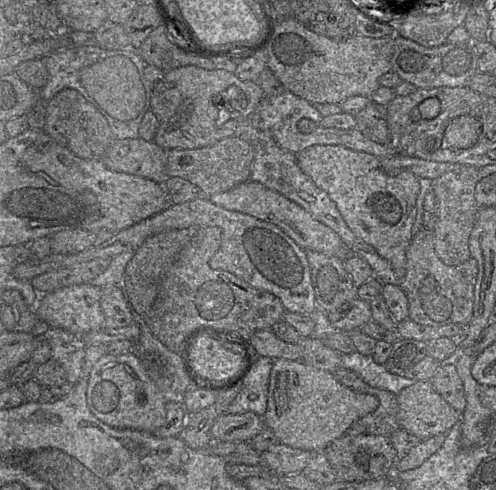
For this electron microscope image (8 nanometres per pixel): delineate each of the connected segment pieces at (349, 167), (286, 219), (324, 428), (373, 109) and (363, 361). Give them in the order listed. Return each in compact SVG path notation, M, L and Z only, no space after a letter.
M342 145L309 146L296 154L296 162L328 194L349 229L390 263L401 283L406 274L407 249L416 217L419 178L408 171L389 176L381 168L378 157Z
M248 180L227 192L213 194L208 199L211 203L226 210L240 212L274 224L305 251L320 252L343 261L352 254L336 232L314 219L298 204L259 182Z
M275 359L269 378L263 421L264 427L268 427L280 443L318 453L343 436L352 423L374 412L378 406L376 396L351 390L330 371L306 364L302 360Z
M370 101L356 115L356 127L369 139L381 143L390 143L390 131L387 123L386 106Z
M358 351L342 355L342 367L358 374L371 387L388 390L395 395L417 382L390 373L384 365L376 363L371 355L363 355Z

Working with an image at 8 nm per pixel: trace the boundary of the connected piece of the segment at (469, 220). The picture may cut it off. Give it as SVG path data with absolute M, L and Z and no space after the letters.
M457 165L452 170L432 180L432 190L438 199L434 249L437 256L448 266L460 265L471 257L469 238L479 209L475 200L478 171L479 169L471 165Z

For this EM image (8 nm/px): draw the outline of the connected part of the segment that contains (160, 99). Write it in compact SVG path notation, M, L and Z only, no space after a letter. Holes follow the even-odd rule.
M196 65L179 66L165 70L162 79L155 81L151 95L151 111L158 118L154 142L162 148L201 148L219 140L236 135L232 130L230 108L238 110L243 120L248 121L264 99L265 93L257 81L244 80L226 69L205 69ZM220 98L230 101L230 107L222 107Z

